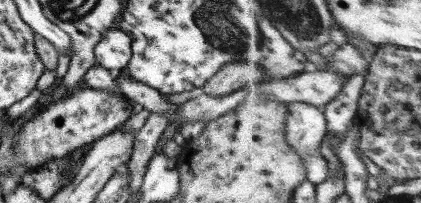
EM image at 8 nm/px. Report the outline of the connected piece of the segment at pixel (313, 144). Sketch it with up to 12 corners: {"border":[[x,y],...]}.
{"border":[[289,105],[286,139],[302,156],[307,180],[329,179],[319,147],[328,133],[322,107]]}

